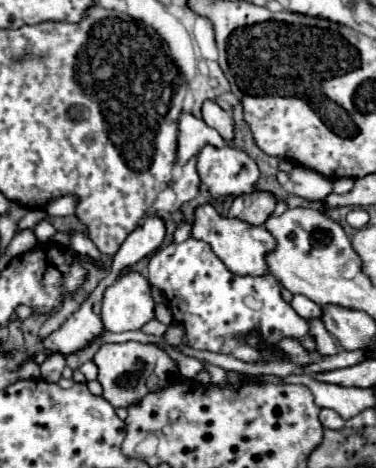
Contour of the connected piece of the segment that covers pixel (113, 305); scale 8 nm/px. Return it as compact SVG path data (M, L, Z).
M128 271L104 291L102 323L108 331L134 331L154 317L154 299L148 279L138 271Z

